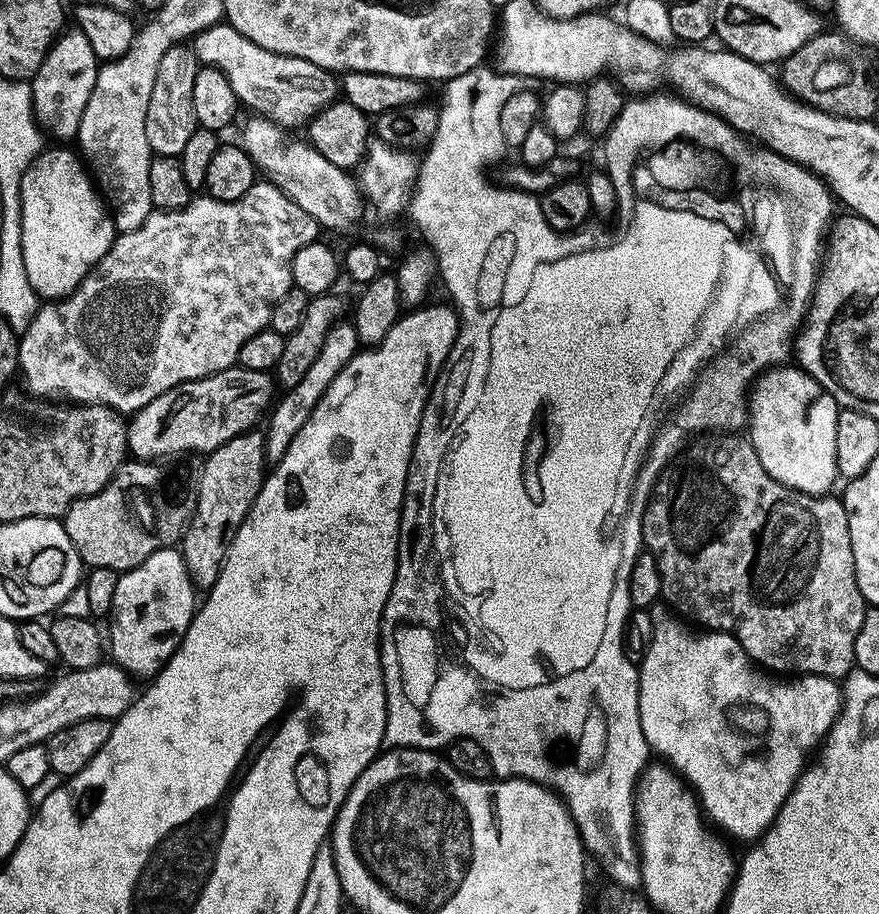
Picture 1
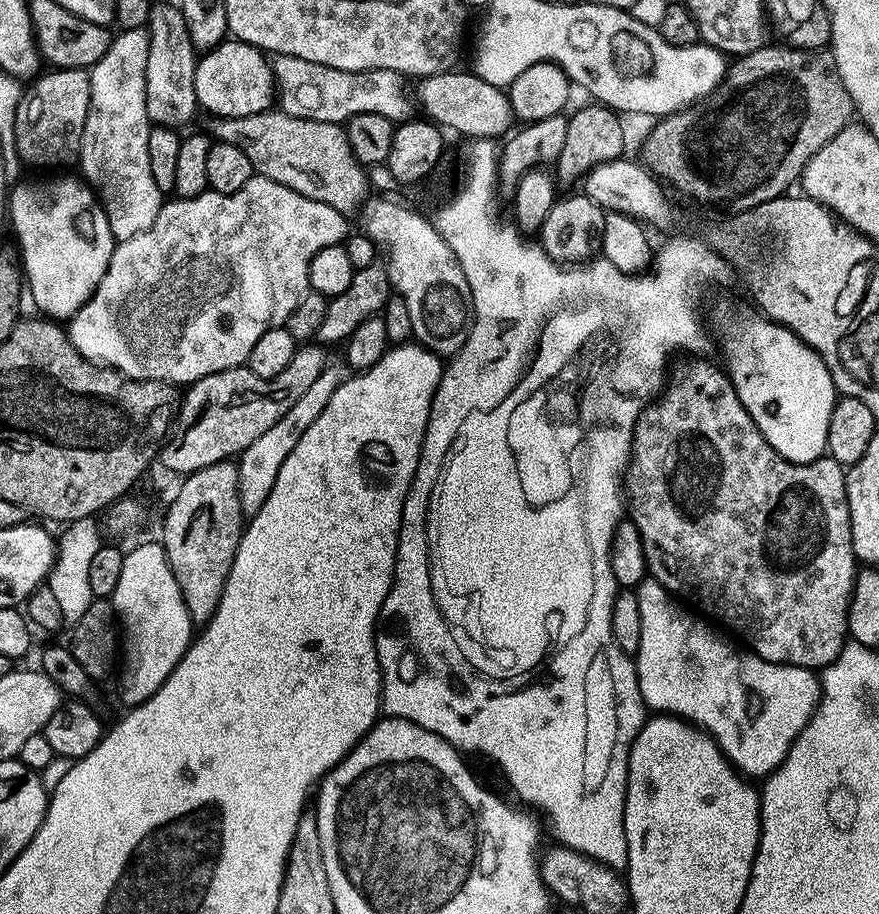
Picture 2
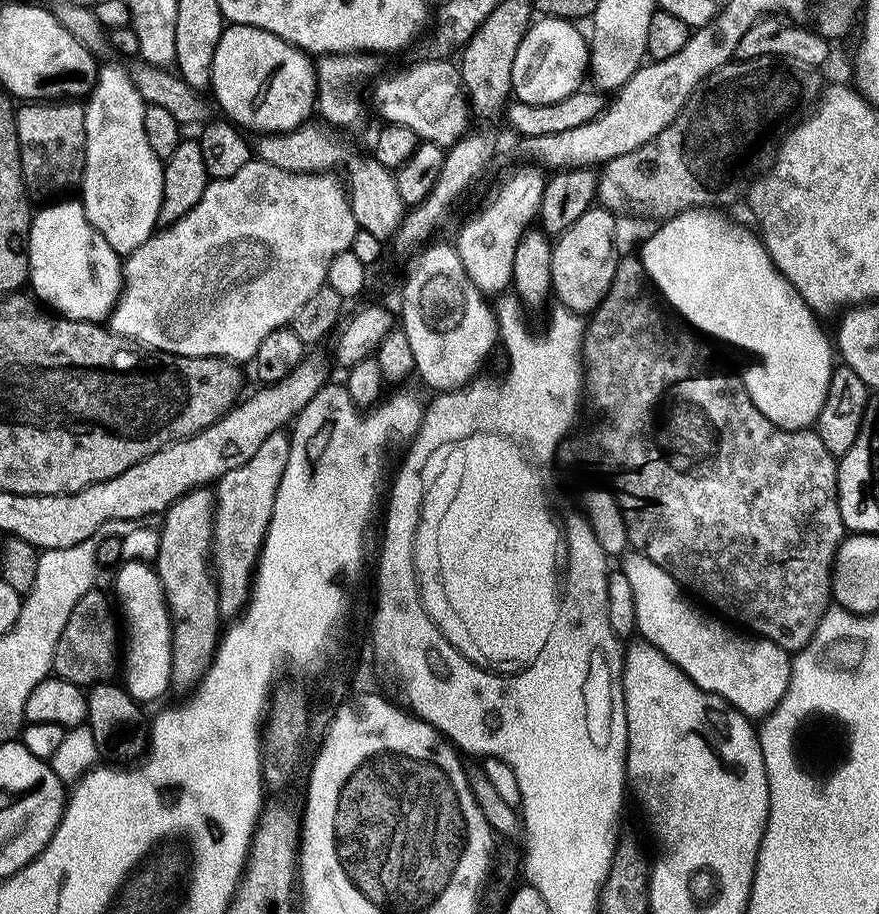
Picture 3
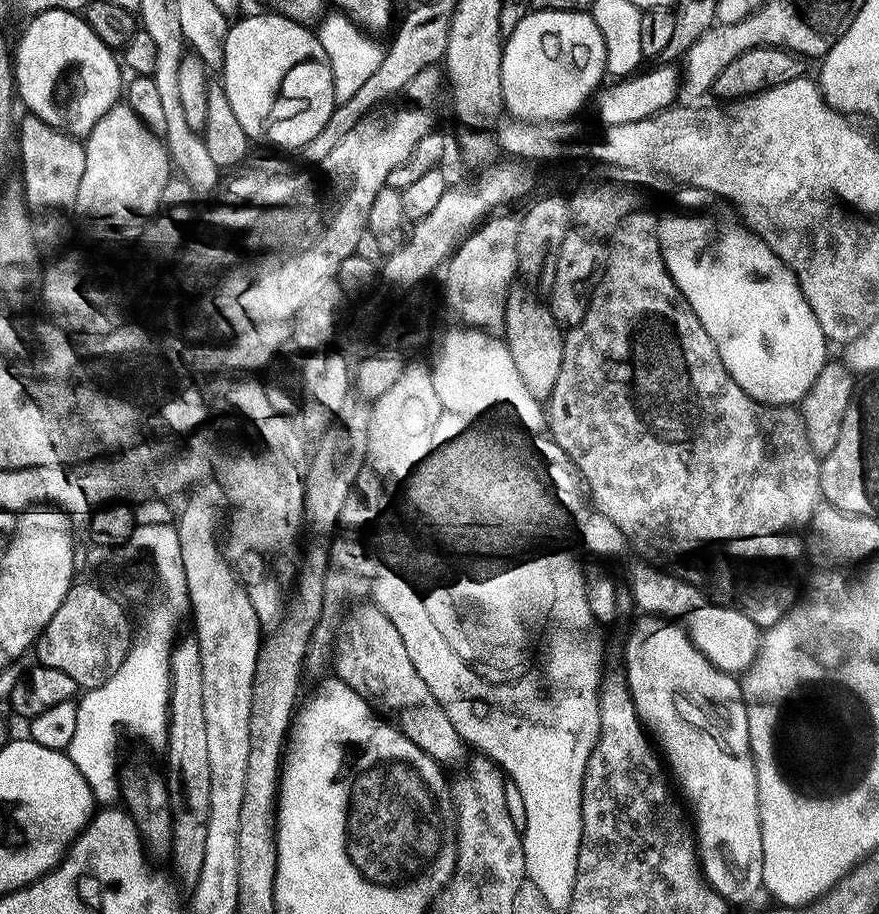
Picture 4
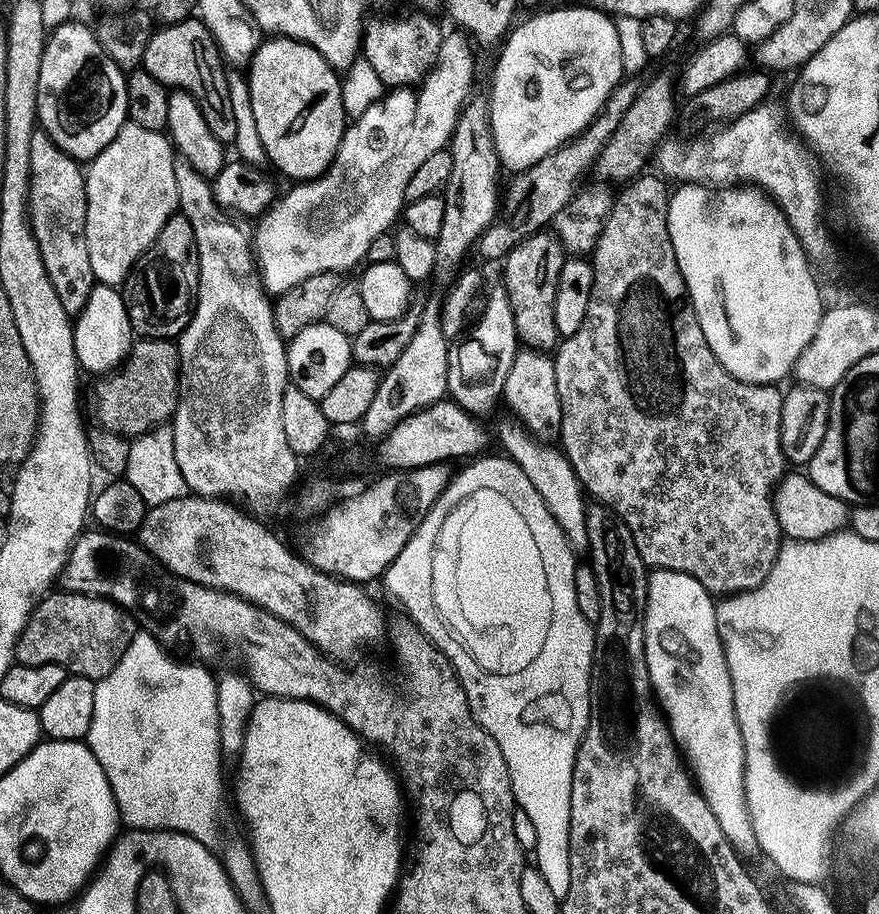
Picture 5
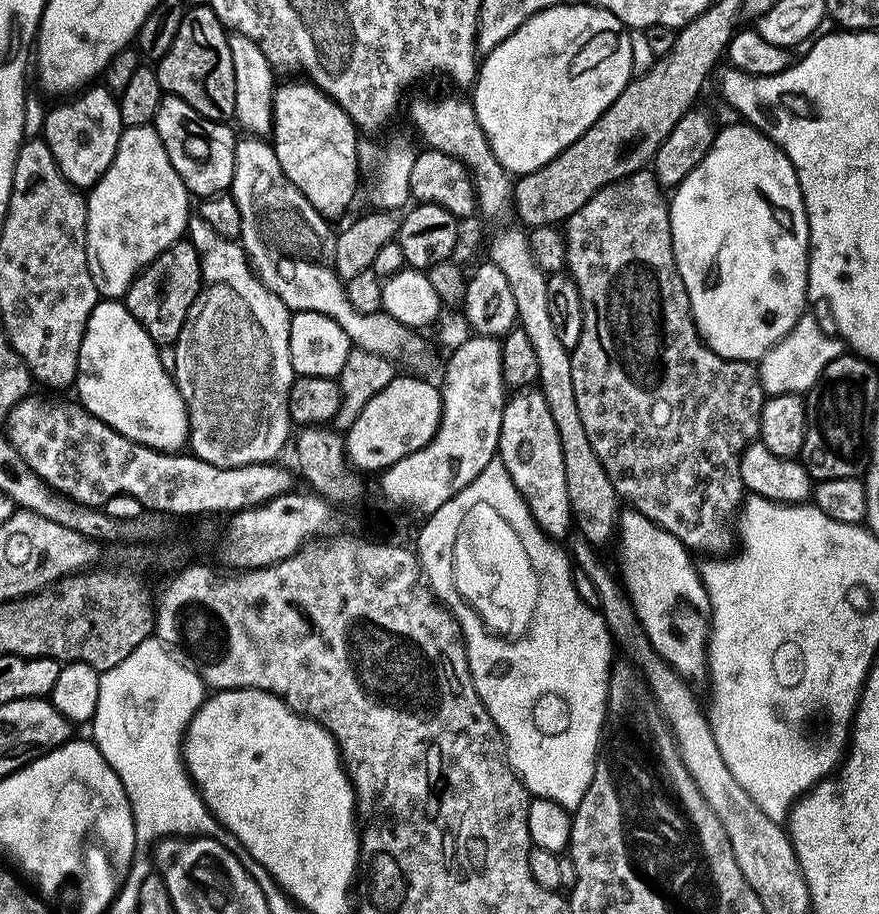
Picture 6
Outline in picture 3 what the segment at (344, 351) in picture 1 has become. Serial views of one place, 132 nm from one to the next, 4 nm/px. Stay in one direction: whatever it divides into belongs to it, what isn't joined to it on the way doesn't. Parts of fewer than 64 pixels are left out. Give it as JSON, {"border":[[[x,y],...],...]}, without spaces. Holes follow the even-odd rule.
{"border":[[[281,430],[270,434],[266,442],[255,451],[254,458],[230,470],[215,485],[216,518],[212,522],[210,559],[214,565],[221,617],[239,616],[248,602],[256,562],[260,558],[260,548],[270,526],[274,498],[278,494],[286,462],[290,462],[291,445],[287,431]]]}

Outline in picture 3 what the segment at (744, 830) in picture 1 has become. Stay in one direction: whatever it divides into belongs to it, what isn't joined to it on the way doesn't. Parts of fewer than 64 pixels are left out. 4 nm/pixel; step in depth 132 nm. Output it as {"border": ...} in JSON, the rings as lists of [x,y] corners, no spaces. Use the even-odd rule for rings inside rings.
{"border":[[[629,551],[622,563],[634,594],[637,633],[674,662],[674,666],[681,668],[702,690],[718,694],[749,718],[769,716],[788,689],[792,669],[790,653],[755,635],[739,636],[731,632],[723,619],[708,620],[707,611],[699,612],[691,599],[680,597],[682,589],[678,581],[641,552]]]}

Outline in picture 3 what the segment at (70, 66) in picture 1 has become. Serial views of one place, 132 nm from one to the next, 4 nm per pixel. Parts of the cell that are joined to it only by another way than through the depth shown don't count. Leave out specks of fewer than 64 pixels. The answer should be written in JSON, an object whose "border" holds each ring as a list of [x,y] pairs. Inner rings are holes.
{"border":[[[24,102],[15,111],[22,178],[29,193],[48,196],[44,198],[56,198],[61,194],[71,193],[68,191],[75,184],[77,187],[84,178],[84,104]]]}

